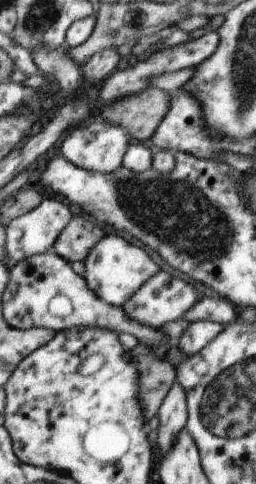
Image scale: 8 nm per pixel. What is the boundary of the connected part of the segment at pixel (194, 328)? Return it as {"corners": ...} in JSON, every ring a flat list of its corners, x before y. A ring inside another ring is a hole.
{"corners":[[196,320,196,322,190,323,179,341,182,356,191,358,194,354,198,354,210,340,214,340,214,337,218,336,221,329,220,324,212,322,212,320]]}

